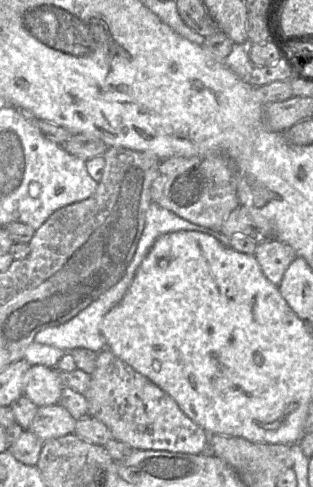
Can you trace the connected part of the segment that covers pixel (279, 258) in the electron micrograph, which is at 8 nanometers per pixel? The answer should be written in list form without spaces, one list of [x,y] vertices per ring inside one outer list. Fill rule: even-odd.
[[[271,240],[258,243],[254,256],[266,278],[278,287],[296,252],[282,242]]]

